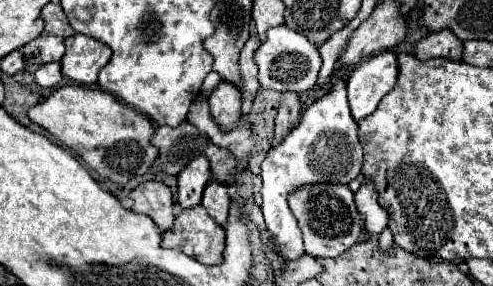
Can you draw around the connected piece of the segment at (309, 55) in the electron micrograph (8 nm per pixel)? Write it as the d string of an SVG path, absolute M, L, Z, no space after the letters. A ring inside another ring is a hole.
M281 25L281 27L271 27L267 31L267 41L261 43L261 47L257 49L255 63L259 67L259 83L263 89L305 93L317 85L317 73L321 69L321 55L317 47L311 45L311 41L307 41L307 37Z

